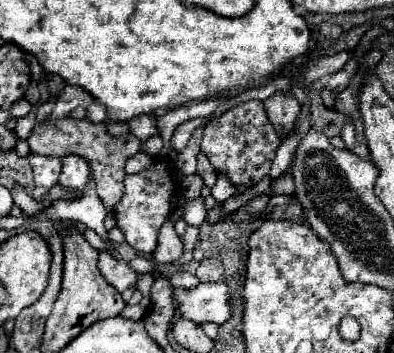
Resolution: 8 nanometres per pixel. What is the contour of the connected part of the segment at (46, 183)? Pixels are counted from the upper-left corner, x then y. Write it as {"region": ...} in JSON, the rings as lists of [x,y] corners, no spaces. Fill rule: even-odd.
{"region":[[[32,152],[26,158],[28,158],[30,166],[32,166],[34,184],[36,184],[36,190],[32,192],[32,198],[38,200],[54,184],[58,184],[58,174],[60,174],[62,162],[60,162],[60,158],[42,158],[40,154],[32,154]]]}

